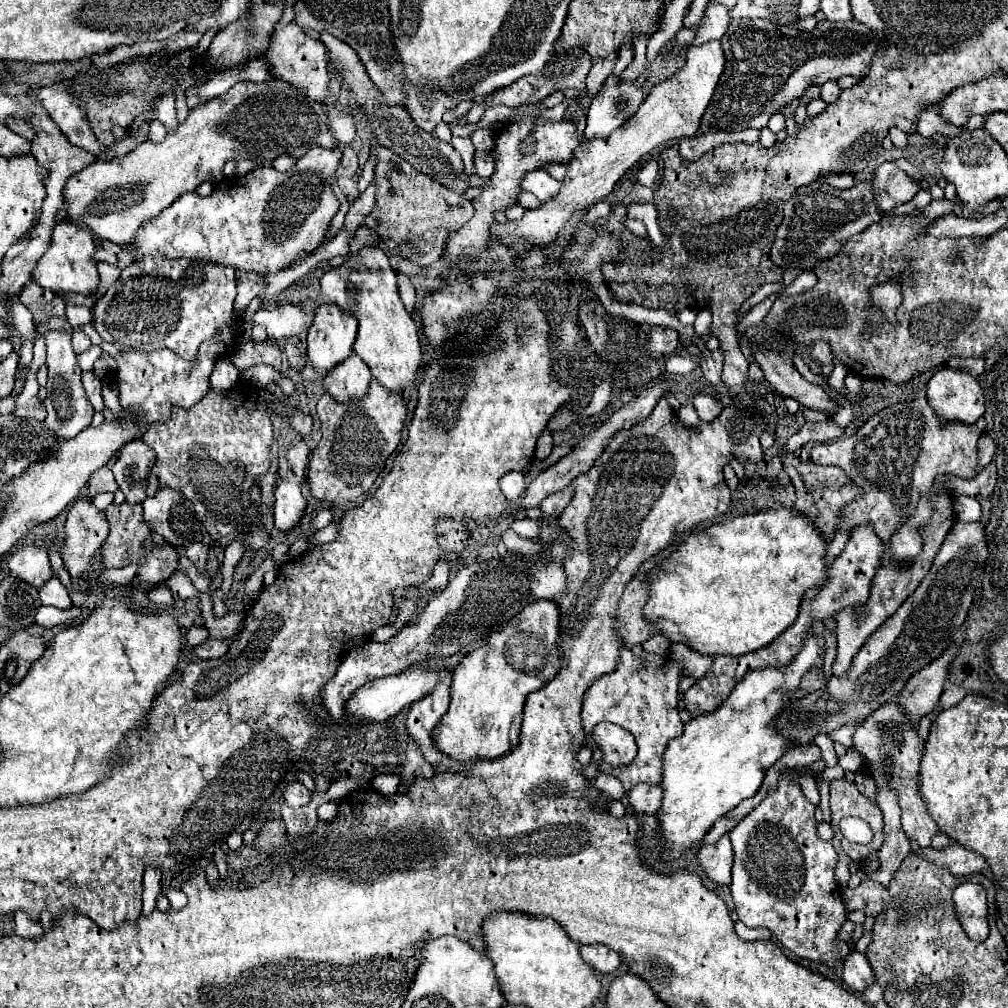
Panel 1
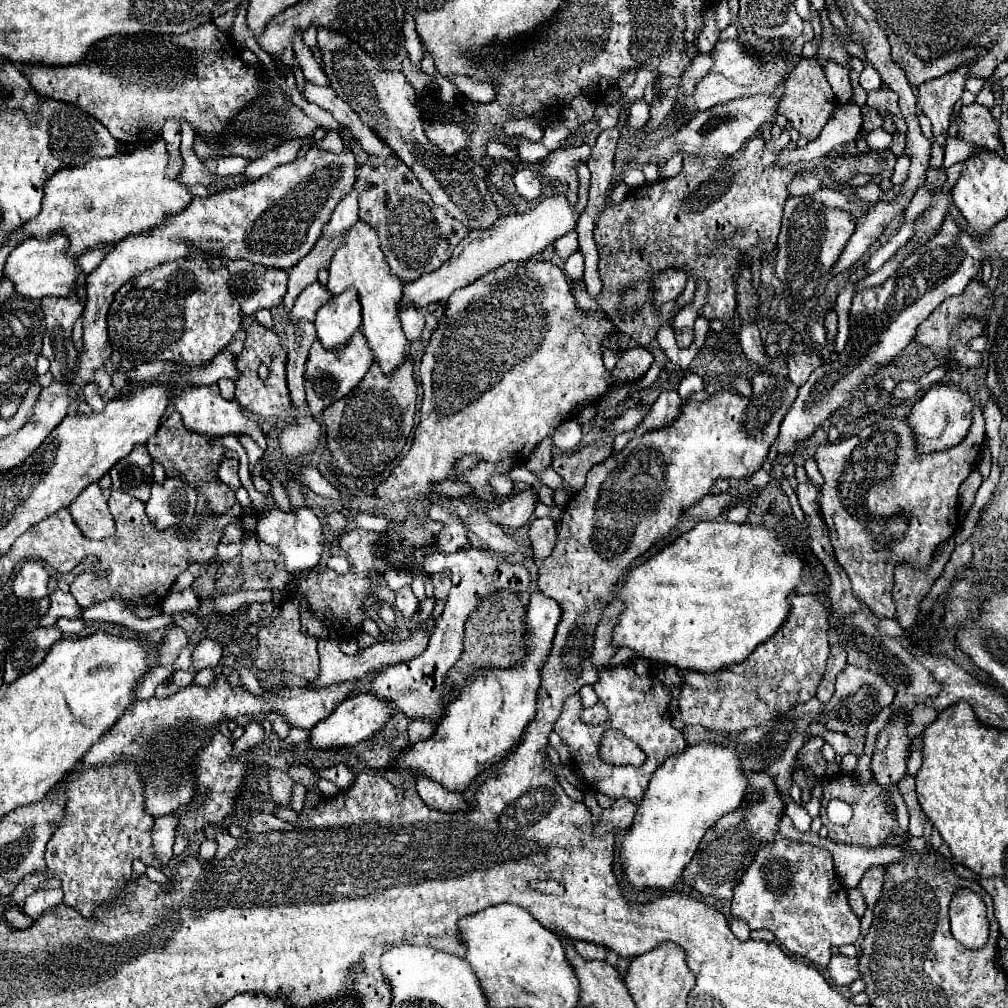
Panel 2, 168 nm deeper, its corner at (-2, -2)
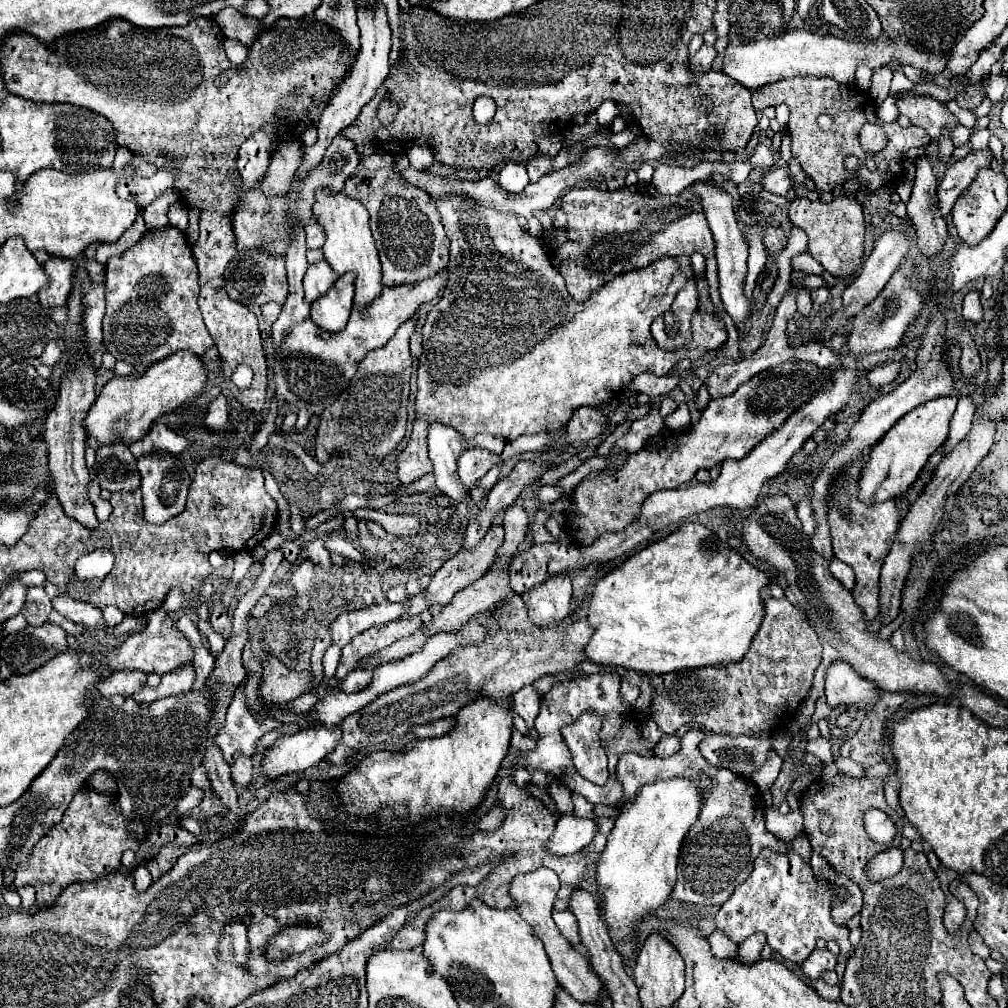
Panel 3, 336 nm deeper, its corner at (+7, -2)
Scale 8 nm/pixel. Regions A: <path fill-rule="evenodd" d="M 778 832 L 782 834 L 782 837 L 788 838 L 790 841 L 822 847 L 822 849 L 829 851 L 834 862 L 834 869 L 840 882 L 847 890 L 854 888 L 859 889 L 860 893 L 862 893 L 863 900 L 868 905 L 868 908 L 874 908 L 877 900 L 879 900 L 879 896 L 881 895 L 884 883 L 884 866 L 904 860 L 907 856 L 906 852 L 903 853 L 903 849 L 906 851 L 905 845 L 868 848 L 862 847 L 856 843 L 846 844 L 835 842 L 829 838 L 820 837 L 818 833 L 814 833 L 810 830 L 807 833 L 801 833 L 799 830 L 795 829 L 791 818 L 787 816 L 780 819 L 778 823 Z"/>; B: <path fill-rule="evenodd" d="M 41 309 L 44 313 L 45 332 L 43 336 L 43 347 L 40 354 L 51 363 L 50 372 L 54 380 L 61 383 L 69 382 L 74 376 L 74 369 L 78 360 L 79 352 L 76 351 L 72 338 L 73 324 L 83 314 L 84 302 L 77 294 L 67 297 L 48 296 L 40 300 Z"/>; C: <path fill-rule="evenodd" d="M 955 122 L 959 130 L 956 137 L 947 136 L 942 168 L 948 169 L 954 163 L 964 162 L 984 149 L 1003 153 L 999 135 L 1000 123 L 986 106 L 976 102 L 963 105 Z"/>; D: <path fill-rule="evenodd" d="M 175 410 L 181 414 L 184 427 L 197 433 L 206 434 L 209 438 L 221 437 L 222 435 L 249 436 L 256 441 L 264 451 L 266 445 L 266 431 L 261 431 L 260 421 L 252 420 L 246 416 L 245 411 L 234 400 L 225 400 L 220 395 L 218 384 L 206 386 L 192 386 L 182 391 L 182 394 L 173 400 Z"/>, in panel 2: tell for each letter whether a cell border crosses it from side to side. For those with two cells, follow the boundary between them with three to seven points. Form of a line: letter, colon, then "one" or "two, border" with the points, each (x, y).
A: two, border (883, 866), (871, 866), (862, 875), (856, 887)
B: one
C: two, border (956, 137), (970, 143), (984, 148)
D: one

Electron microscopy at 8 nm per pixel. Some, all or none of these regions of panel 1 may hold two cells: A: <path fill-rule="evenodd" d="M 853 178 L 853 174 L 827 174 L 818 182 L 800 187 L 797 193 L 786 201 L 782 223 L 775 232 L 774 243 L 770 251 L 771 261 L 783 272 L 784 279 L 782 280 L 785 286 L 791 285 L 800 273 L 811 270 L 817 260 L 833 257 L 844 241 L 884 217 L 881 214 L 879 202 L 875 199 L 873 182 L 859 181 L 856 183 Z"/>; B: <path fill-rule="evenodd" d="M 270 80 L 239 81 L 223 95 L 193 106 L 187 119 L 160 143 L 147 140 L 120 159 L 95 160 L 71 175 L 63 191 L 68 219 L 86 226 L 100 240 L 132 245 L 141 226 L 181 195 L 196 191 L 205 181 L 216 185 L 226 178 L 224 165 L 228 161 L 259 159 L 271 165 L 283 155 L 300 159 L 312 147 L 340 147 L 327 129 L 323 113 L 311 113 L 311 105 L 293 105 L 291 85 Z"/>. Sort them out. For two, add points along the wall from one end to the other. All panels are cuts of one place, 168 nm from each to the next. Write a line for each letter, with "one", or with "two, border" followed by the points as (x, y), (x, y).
A: two, border (818, 181), (842, 189), (856, 184)
B: one

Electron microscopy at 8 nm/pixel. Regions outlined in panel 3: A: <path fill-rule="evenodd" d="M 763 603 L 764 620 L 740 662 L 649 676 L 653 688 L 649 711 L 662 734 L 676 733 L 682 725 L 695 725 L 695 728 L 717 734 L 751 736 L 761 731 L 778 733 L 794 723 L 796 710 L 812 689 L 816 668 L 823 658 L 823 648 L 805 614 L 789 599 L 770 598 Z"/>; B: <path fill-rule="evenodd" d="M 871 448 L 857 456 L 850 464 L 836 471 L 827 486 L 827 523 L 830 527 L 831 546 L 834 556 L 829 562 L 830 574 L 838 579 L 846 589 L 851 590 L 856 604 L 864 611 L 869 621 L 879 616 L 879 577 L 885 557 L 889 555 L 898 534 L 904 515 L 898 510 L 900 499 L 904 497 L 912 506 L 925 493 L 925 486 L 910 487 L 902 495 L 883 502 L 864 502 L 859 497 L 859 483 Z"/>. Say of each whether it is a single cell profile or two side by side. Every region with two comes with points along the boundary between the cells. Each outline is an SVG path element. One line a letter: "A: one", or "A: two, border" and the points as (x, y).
A: one
B: two, border (834, 556), (852, 570), (854, 576), (852, 589)

